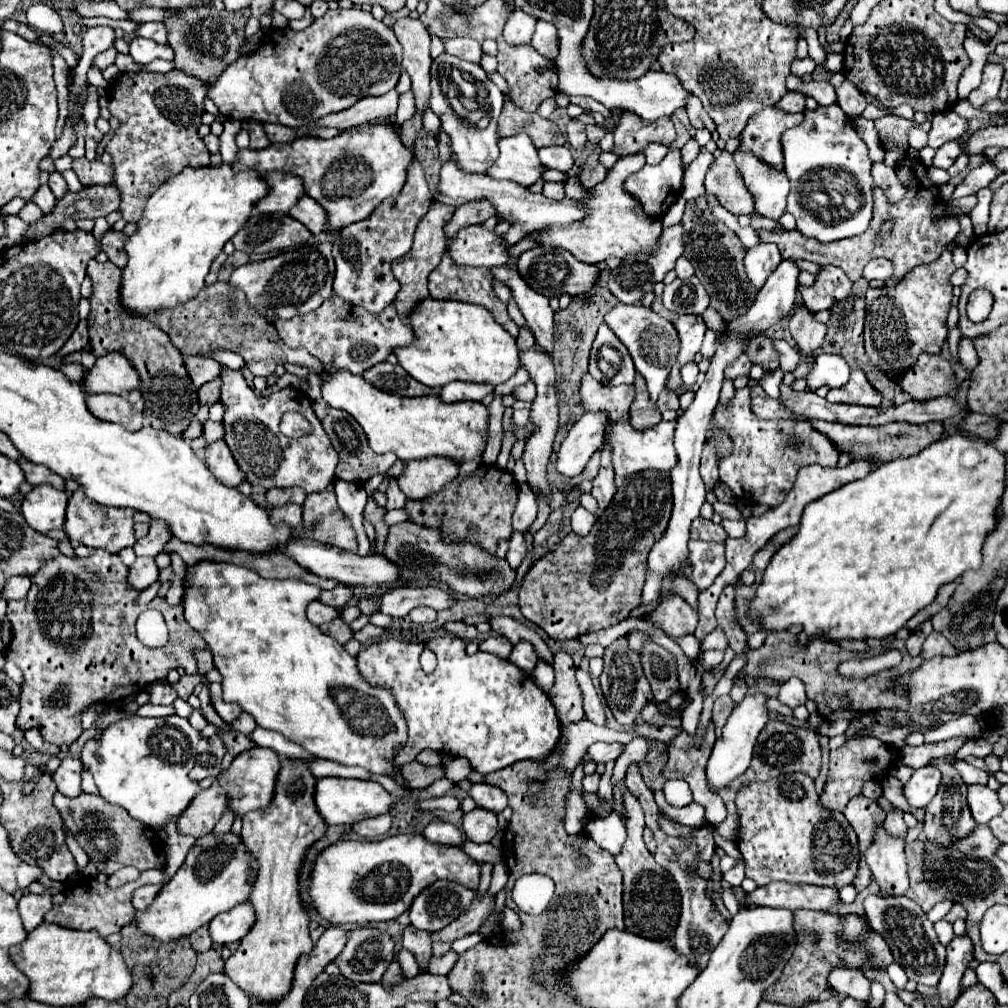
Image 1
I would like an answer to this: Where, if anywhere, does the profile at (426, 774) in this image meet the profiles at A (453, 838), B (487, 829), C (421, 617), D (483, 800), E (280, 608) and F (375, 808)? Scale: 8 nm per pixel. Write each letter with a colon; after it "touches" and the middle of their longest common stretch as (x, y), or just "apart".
A: apart
B: apart
C: apart
D: apart
E: touches (404, 778)
F: apart

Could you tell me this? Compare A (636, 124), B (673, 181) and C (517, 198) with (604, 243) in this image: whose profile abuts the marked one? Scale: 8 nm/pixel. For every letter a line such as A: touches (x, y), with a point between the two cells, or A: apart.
A: touches (633, 153)
B: touches (634, 197)
C: touches (569, 223)

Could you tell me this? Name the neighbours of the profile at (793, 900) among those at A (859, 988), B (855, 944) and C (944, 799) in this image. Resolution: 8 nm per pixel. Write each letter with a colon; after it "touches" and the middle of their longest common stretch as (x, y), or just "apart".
A: apart
B: touches (809, 908)
C: apart

